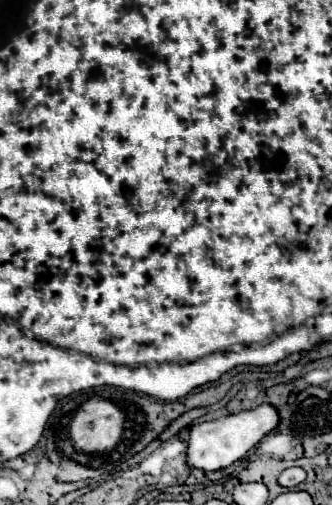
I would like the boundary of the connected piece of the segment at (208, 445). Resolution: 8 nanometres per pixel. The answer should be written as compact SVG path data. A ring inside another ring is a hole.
M263 403L251 411L239 411L215 421L199 423L191 429L191 435L189 435L187 463L203 471L217 471L217 469L229 467L231 463L245 457L277 425L279 425L279 411L271 403Z

